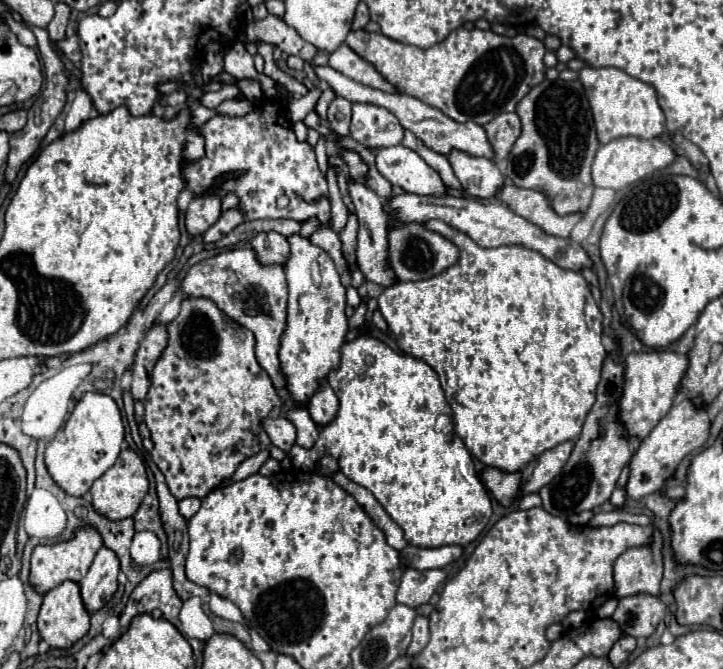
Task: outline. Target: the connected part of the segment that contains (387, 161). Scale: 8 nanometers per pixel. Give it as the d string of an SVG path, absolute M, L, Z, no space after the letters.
M401 144L377 150L375 164L381 176L409 194L447 196L447 186L439 172L433 170L417 152Z

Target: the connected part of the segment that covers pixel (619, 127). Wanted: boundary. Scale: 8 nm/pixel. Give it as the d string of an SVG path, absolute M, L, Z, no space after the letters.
M585 66L579 72L579 78L583 86L587 88L587 98L591 104L595 128L597 128L597 138L601 144L607 144L615 138L623 136L637 136L637 138L655 138L661 136L665 130L665 116L663 110L659 108L657 94L655 90L637 80L631 78L627 72L619 68L591 68Z

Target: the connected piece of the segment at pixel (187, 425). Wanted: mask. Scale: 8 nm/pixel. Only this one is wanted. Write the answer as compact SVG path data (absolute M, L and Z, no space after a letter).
M185 298L179 316L167 324L167 334L167 348L151 372L151 388L143 404L145 424L155 444L151 458L163 472L167 486L177 500L189 496L205 498L229 480L245 458L267 450L271 442L285 452L291 450L295 444L295 426L281 416L281 396L255 358L255 336L251 330L233 322L209 298Z

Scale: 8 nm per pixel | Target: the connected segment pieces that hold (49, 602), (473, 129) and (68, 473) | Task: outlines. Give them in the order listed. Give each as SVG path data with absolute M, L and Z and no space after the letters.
M63 582L43 596L37 630L41 640L61 650L71 648L89 632L89 614L77 582Z
M313 64L313 70L315 74L325 80L333 92L341 98L347 98L349 102L361 102L361 104L375 104L375 106L381 106L381 108L387 108L389 112L393 112L401 126L411 130L417 138L421 138L425 142L425 146L429 146L431 150L447 156L447 152L451 152L451 148L463 148L463 152L471 152L473 156L485 156L485 158L491 158L493 152L491 152L491 144L487 140L487 134L483 130L483 126L479 124L459 124L455 120L451 120L449 116L445 116L441 110L413 98L413 96L407 96L407 94L389 94L389 92L383 92L383 90L375 90L375 88L369 88L365 84L359 84L347 76L343 76L341 72L333 70L331 66L315 66Z
M87 392L77 402L67 420L63 428L63 440L55 438L47 444L45 466L55 484L59 484L59 488L63 488L71 496L85 496L91 484L115 464L121 452L123 434L123 420L115 400L101 392Z

